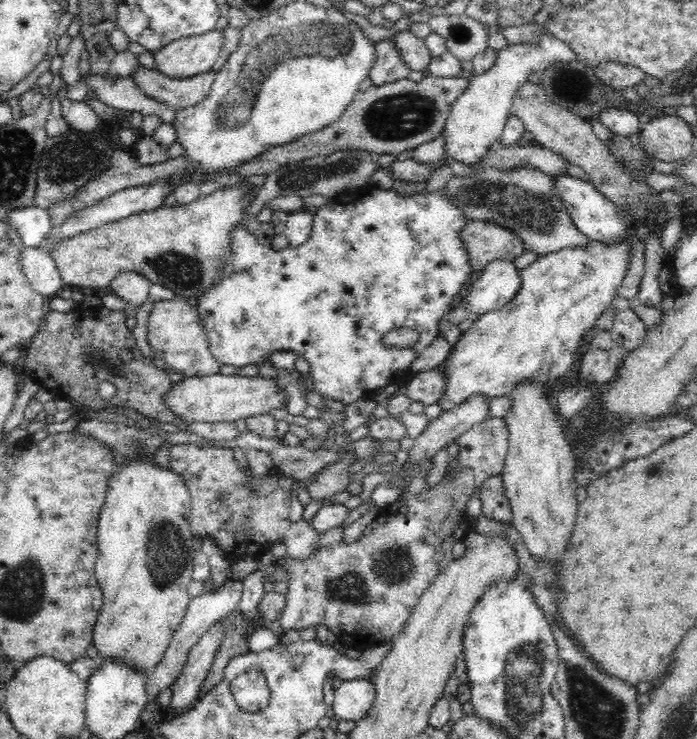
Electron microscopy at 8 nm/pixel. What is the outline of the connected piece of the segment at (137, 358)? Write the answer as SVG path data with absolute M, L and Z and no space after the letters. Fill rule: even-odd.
M80 305L68 312L58 312L52 309L45 314L44 322L38 333L30 340L30 346L26 350L26 366L34 372L35 380L40 383L40 386L53 392L57 397L66 398L70 402L74 400L84 405L85 408L96 411L106 411L113 406L128 407L144 414L147 418L156 418L160 422L182 426L182 430L185 431L184 428L190 424L178 418L164 405L164 398L174 386L174 382L170 381L168 371L160 363L144 357L131 328L127 326L127 317L128 314L124 311L114 311L104 306L84 308ZM124 348L132 351L132 356L134 356L130 364L128 362L125 364L120 360L120 350ZM104 380L112 382L117 389L116 395L110 400L103 400L98 394L98 387Z

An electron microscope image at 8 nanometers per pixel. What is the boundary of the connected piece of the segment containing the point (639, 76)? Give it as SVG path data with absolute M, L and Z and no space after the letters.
M608 61L600 63L595 68L595 75L608 86L614 89L626 89L635 87L638 83L644 83L645 72L632 65Z

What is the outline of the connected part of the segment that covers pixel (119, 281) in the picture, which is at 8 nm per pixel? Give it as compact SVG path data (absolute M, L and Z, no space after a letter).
M120 271L110 284L113 294L122 298L131 307L142 305L148 298L152 282L136 271Z

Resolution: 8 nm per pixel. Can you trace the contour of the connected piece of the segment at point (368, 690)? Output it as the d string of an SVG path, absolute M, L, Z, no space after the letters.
M354 678L342 680L334 689L334 700L330 712L338 719L358 721L374 706L375 686L371 679Z

